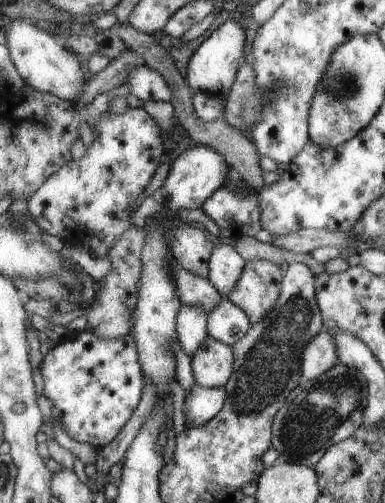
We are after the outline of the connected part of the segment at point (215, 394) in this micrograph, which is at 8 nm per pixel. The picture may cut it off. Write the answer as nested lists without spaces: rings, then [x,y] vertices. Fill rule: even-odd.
[[[194,383],[182,402],[185,427],[194,428],[210,420],[221,409],[225,398],[224,386],[207,388]]]

